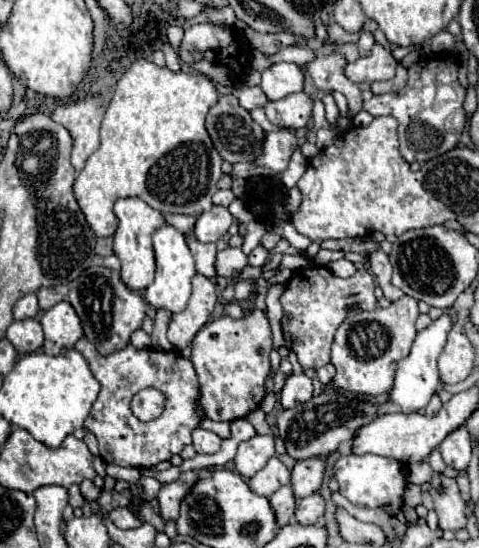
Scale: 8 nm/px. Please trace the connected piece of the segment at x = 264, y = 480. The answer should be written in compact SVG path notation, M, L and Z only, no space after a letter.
M273 456L267 466L263 470L259 470L251 480L249 480L249 488L259 494L259 496L271 496L273 492L277 492L283 484L289 484L289 470L285 468L285 464Z

